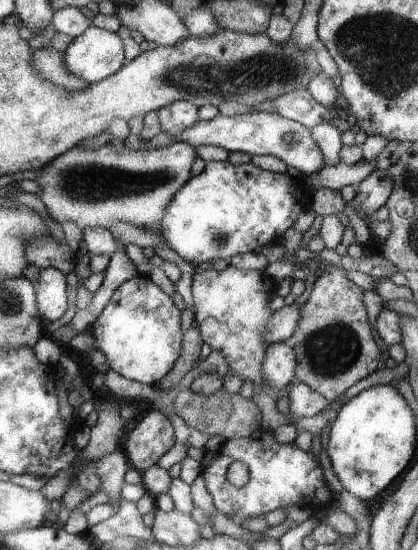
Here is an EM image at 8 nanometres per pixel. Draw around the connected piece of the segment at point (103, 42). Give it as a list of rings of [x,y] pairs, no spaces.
[[[93,25],[74,38],[64,51],[65,66],[73,76],[83,78],[88,84],[101,82],[125,64],[123,41],[121,35]]]

